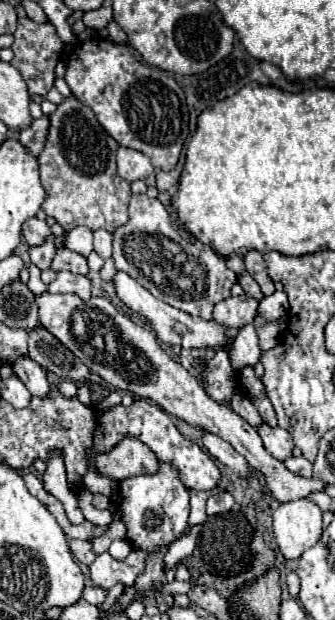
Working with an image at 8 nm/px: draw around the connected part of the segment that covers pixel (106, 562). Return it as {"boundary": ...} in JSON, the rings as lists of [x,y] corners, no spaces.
{"boundary":[[[133,550],[121,562],[117,562],[115,558],[111,558],[109,552],[103,552],[89,566],[93,584],[95,586],[101,586],[105,590],[113,588],[115,584],[133,586],[137,574],[141,574],[143,568],[145,568],[145,552],[141,552],[141,550]]]}

